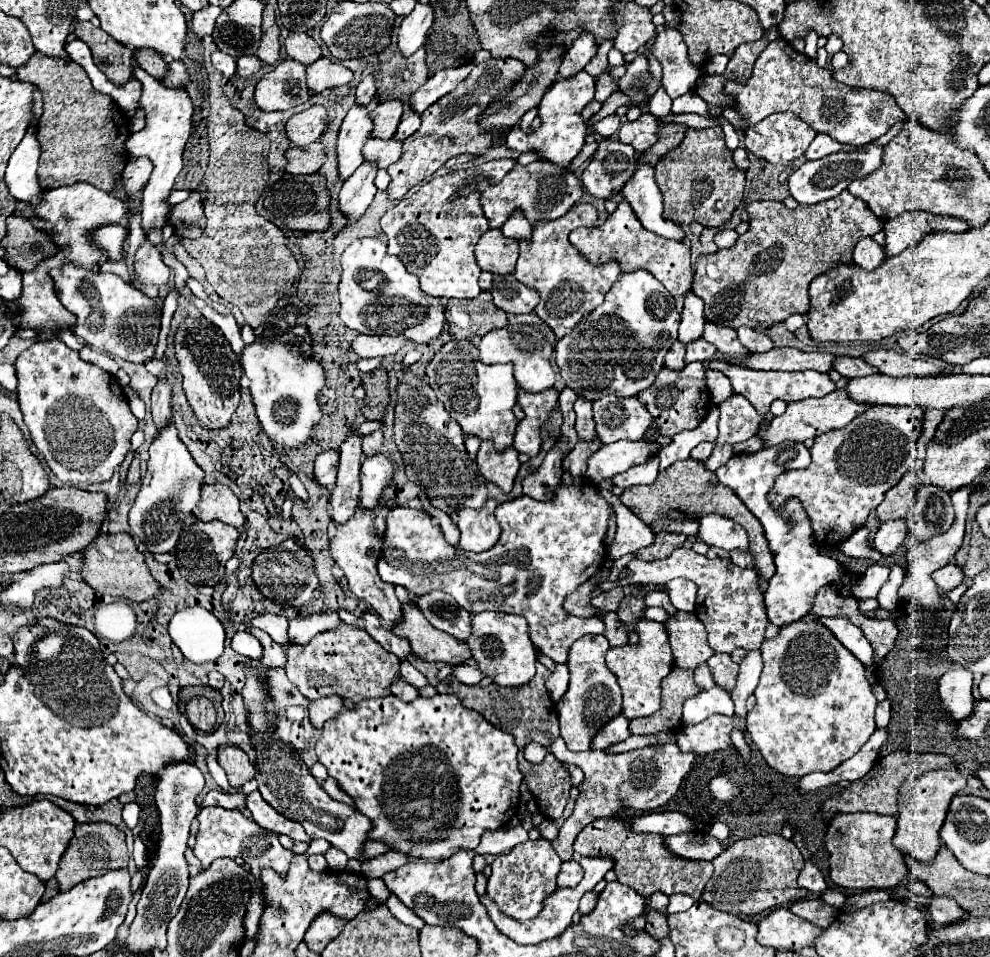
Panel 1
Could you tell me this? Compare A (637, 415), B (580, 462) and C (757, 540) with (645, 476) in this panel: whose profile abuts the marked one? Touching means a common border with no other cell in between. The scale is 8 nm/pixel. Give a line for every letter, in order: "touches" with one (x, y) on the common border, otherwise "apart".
A: apart
B: apart
C: touches (644, 483)

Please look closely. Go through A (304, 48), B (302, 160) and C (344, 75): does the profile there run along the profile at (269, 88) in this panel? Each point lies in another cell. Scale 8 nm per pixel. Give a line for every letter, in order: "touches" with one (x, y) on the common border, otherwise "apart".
A: touches (297, 60)
B: apart
C: touches (306, 81)

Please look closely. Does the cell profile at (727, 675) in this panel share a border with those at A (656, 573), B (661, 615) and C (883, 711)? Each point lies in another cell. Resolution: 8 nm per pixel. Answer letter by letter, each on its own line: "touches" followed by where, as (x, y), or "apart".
A: touches (723, 652)
B: apart
C: apart

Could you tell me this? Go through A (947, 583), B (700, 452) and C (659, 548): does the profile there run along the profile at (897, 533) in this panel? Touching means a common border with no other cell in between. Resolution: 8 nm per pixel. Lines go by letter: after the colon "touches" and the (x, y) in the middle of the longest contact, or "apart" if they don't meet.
A: apart
B: apart
C: apart

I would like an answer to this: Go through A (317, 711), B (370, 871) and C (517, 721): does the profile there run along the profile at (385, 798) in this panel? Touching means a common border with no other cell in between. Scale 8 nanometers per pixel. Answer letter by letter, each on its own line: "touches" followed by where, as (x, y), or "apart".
A: touches (332, 717)
B: touches (401, 852)
C: touches (481, 714)

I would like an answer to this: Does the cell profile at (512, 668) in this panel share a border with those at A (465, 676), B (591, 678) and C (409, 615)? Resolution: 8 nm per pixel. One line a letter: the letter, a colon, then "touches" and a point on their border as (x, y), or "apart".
A: touches (480, 670)
B: apart
C: touches (469, 649)

